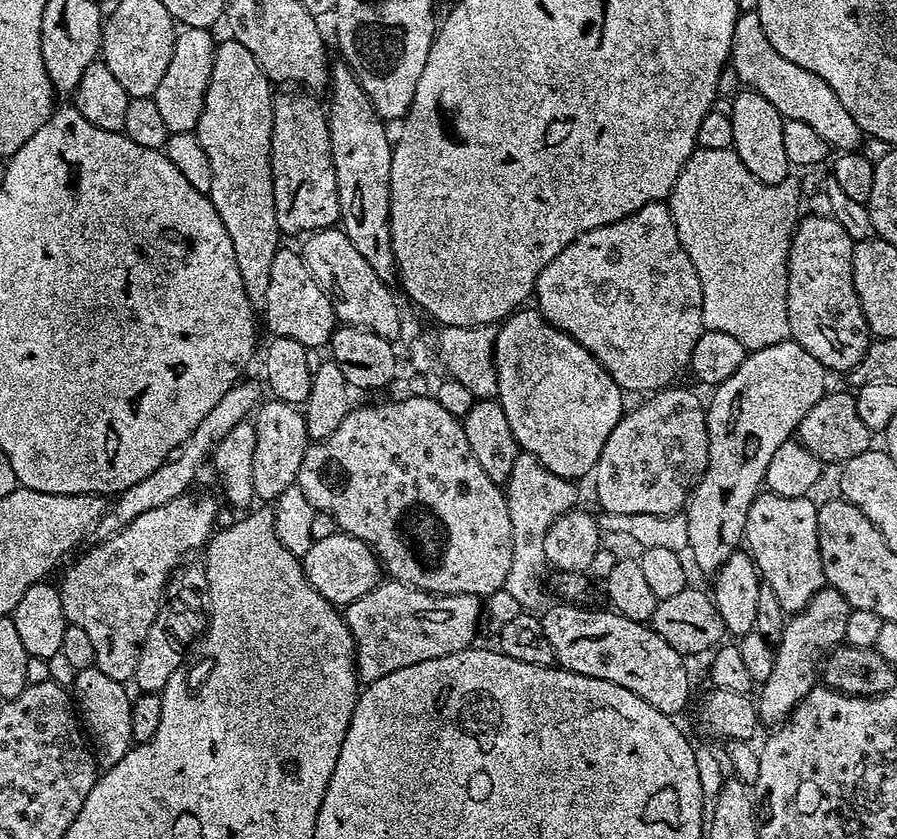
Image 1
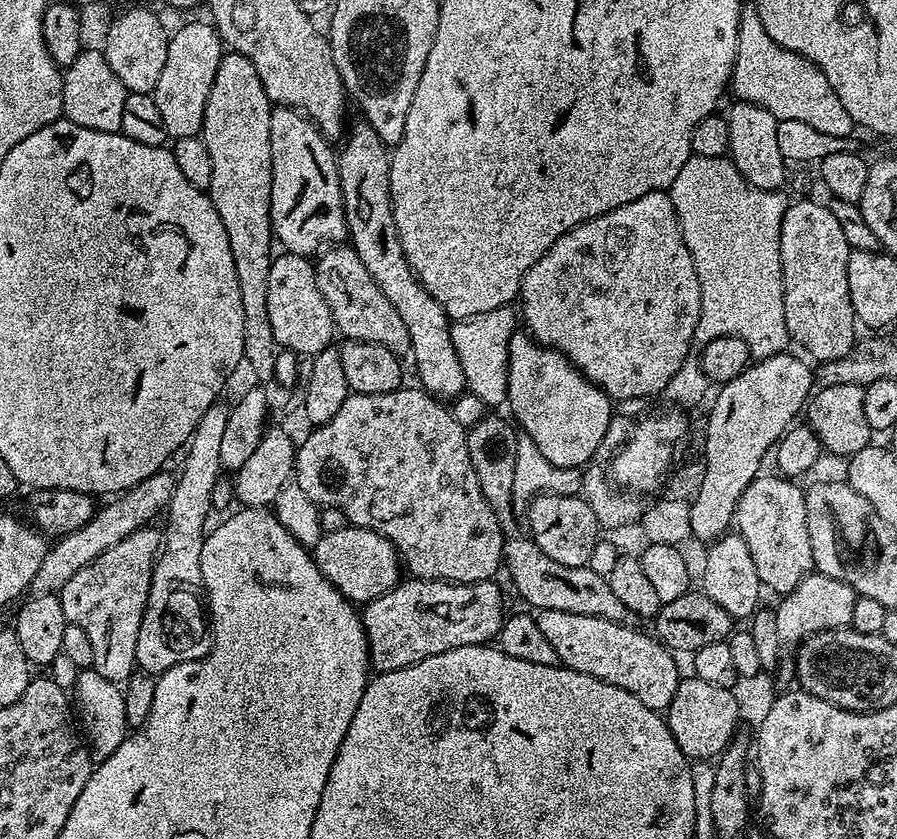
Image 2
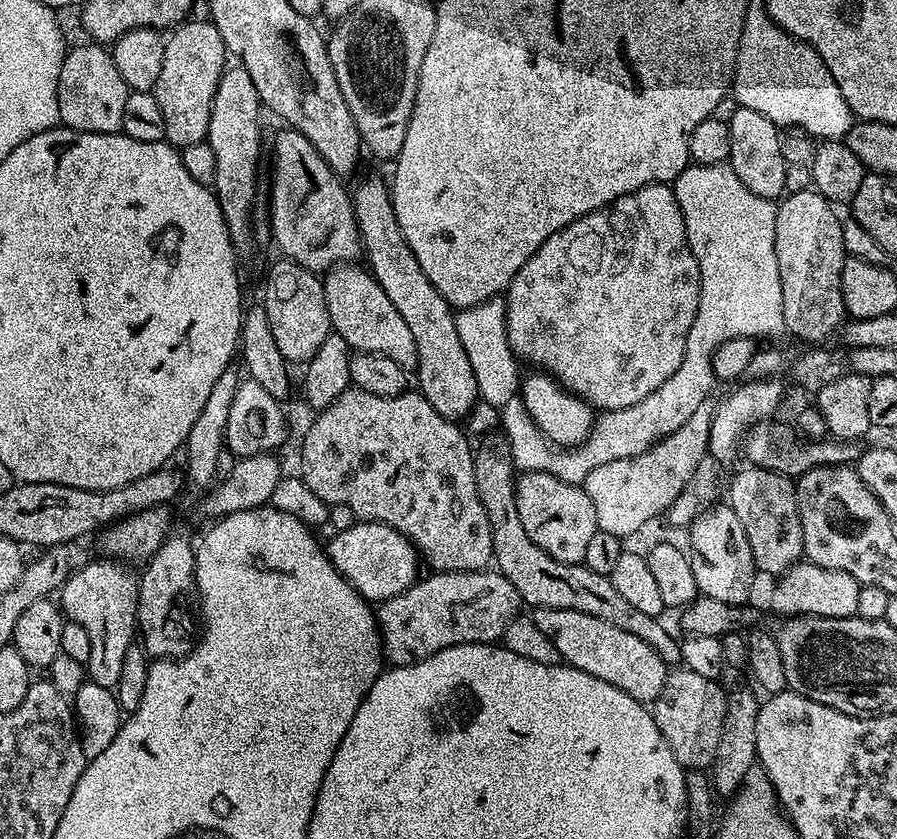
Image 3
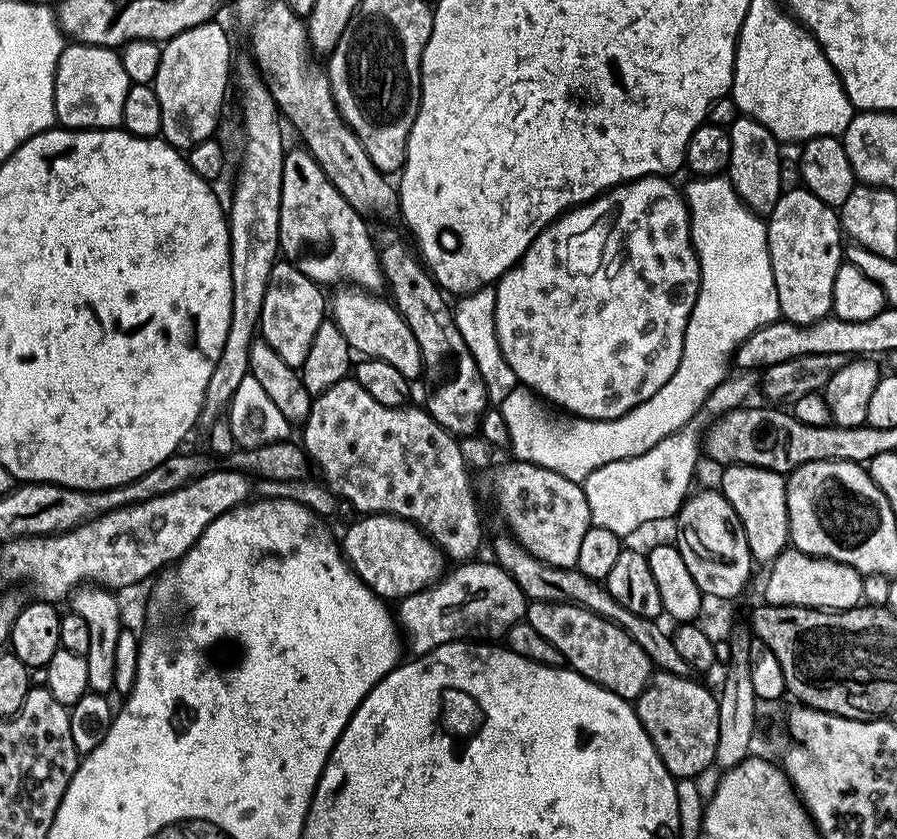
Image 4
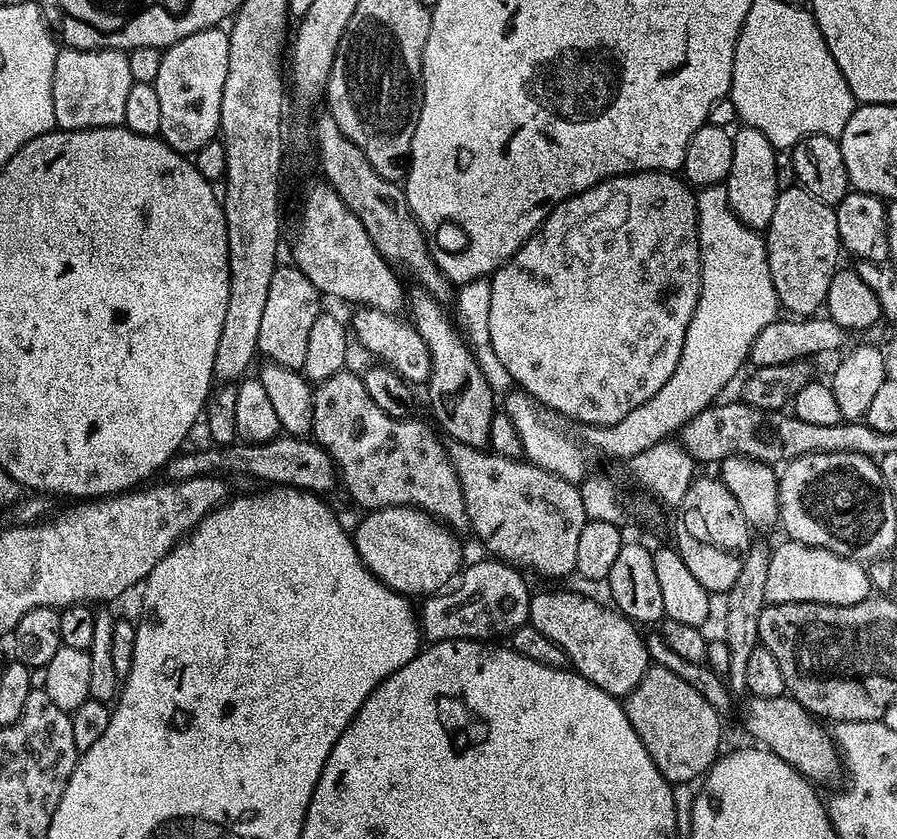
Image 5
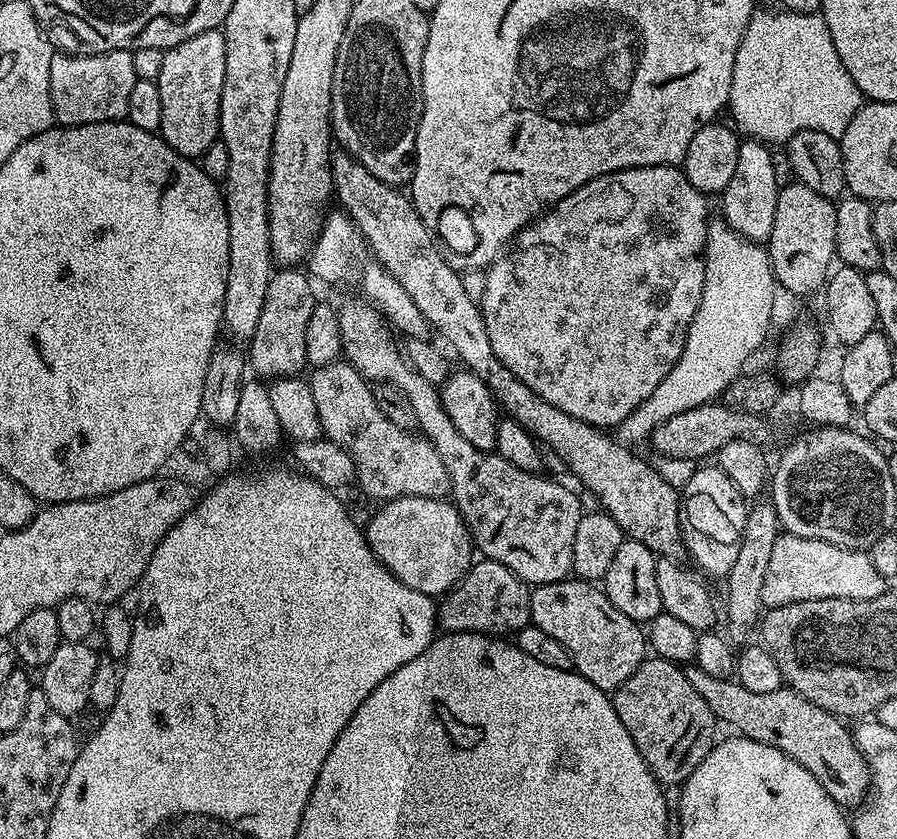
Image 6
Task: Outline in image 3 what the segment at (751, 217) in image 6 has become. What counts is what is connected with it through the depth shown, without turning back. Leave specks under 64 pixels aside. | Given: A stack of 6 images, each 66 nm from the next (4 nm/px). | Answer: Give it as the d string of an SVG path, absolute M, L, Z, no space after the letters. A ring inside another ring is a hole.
M737 107L735 111L733 116L727 117L732 143L728 158L734 174L742 178L742 186L746 186L750 194L773 202L779 201L785 195L787 170L784 148L780 145L781 129L770 122L770 118L762 118L762 114L757 114L755 110Z

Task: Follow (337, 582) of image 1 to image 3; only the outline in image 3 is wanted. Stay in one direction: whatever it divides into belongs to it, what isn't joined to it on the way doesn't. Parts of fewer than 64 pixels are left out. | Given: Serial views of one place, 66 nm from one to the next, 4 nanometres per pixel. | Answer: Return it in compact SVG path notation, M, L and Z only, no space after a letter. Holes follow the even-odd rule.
M377 520L352 522L326 544L326 551L332 565L350 581L357 594L369 602L383 602L402 594L421 575L422 564L411 540Z

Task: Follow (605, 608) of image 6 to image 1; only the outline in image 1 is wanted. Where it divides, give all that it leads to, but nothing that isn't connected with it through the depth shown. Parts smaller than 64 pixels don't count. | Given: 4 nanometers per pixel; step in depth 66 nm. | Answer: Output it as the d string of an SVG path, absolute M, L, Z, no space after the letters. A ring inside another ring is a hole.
M567 602L553 605L553 608L543 609L540 621L559 667L574 674L614 682L614 686L626 686L630 694L638 694L638 698L650 702L654 710L679 717L679 712L688 704L688 668L684 665L687 664L685 657L674 650L674 646L658 638L648 624L639 624L614 611L595 612L592 608L584 608L588 606Z

